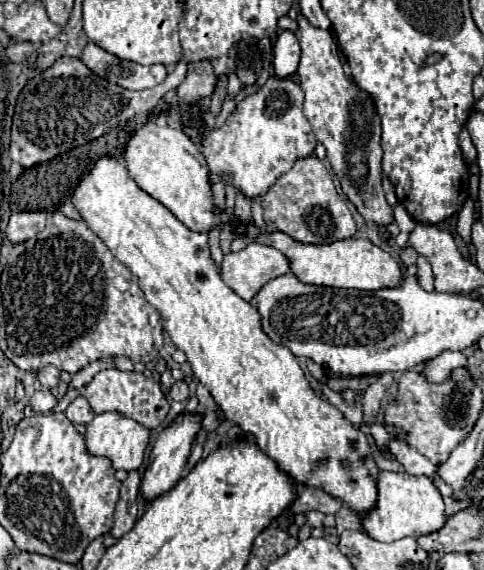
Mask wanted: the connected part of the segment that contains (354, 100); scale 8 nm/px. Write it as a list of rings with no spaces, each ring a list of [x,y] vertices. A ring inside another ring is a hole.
[[[298,16],[298,24],[300,28],[296,38],[302,46],[298,80],[300,88],[304,90],[304,116],[308,118],[314,136],[326,146],[326,156],[348,200],[356,206],[366,222],[388,226],[394,222],[394,214],[382,192],[380,118],[374,110],[372,98],[344,76],[338,44],[332,34],[328,30],[310,26],[304,16]]]

